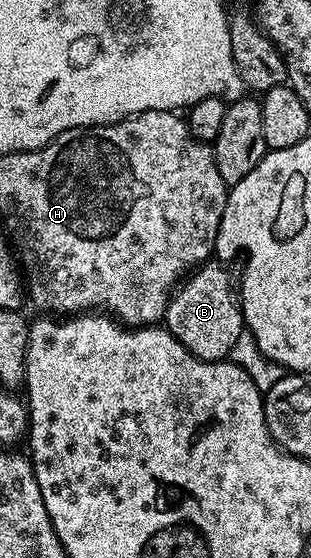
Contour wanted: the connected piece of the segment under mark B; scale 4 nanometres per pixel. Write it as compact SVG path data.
M208 262L196 267L172 291L167 302L165 327L173 333L181 346L188 348L202 360L227 360L230 352L245 336L243 309L231 276L219 262Z

